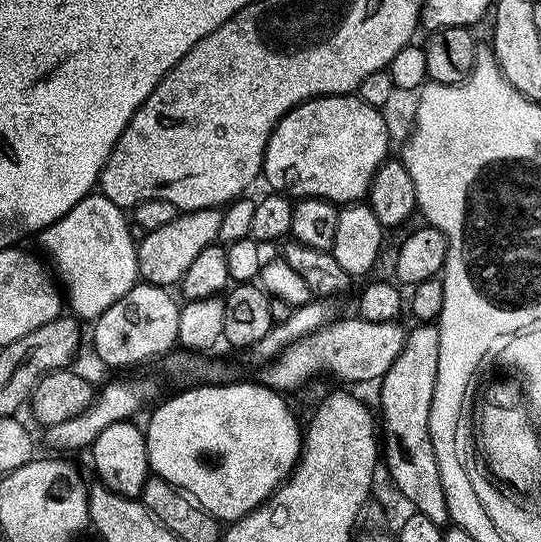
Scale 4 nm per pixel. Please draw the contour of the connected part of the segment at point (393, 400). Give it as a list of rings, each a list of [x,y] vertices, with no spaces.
[[[417,323],[405,334],[403,351],[395,355],[395,363],[381,377],[381,413],[385,416],[383,465],[389,468],[393,485],[405,496],[412,512],[427,515],[431,523],[450,524],[447,495],[437,466],[437,449],[431,439],[431,403],[435,395],[435,379],[439,375],[439,331],[436,324]]]

